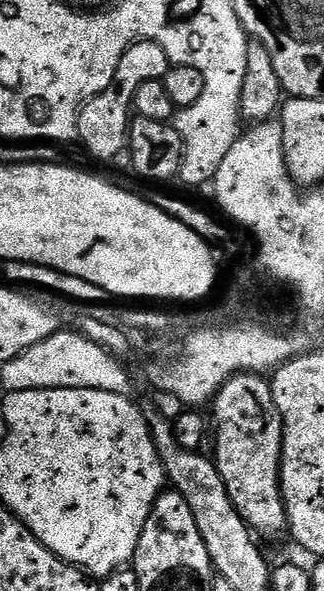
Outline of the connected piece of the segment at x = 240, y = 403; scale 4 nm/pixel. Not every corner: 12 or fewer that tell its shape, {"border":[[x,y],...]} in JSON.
{"border":[[233,376],[211,404],[215,463],[258,537],[284,537],[285,427],[272,383]]}

